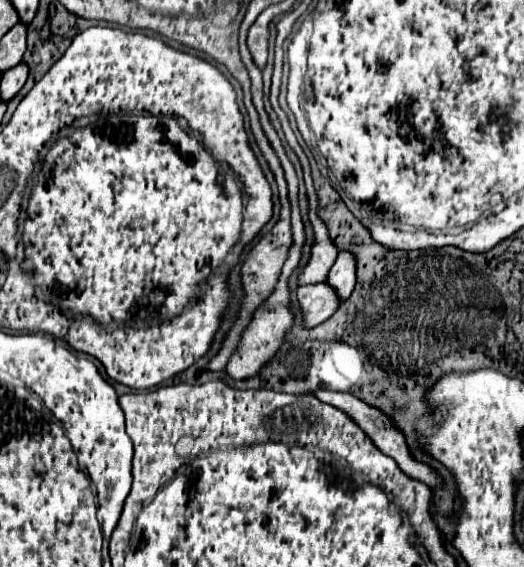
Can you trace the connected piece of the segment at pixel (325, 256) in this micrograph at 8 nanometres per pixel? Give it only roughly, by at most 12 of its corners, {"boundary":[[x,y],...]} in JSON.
{"boundary":[[337,248],[311,252],[297,284],[319,284],[327,278],[337,258]]}

